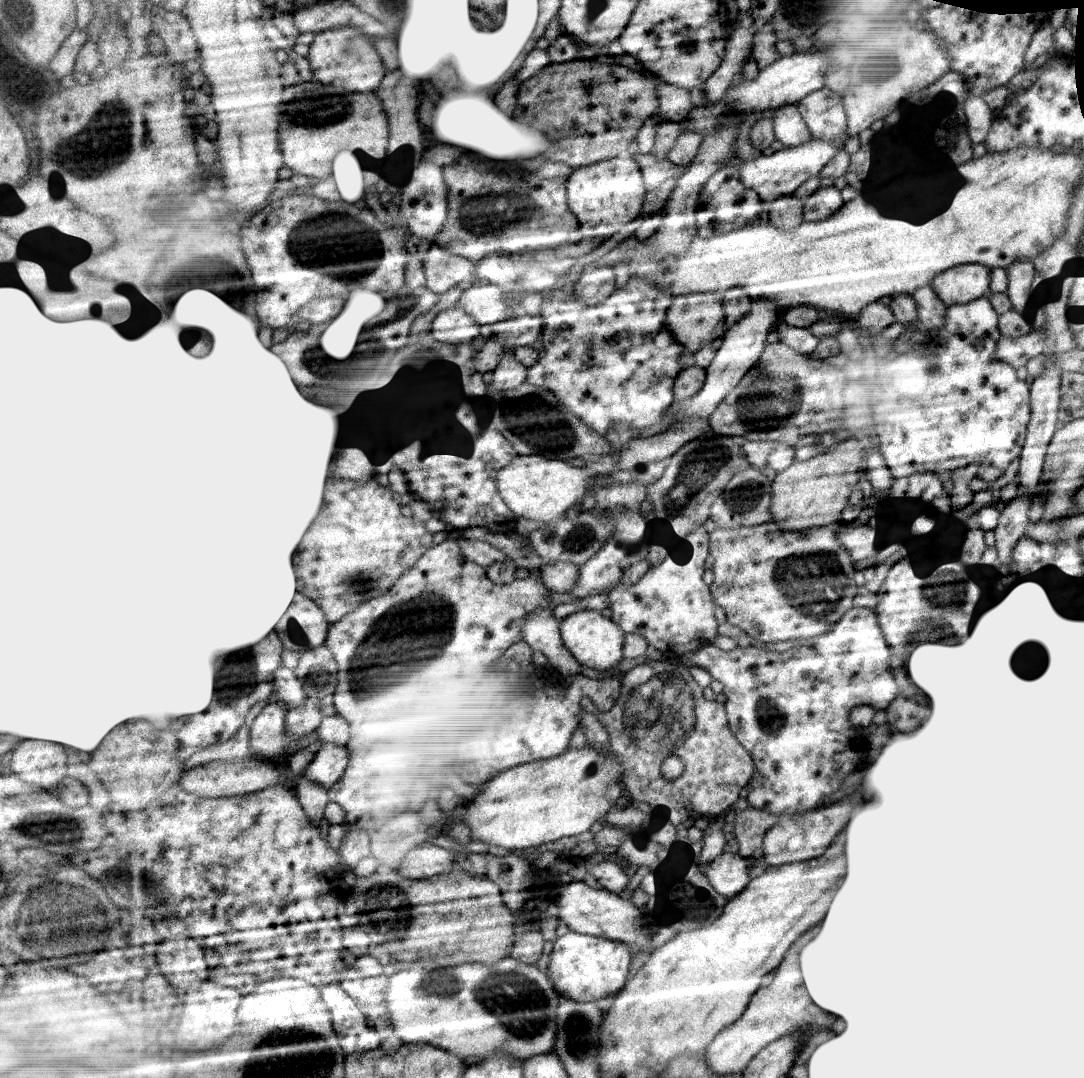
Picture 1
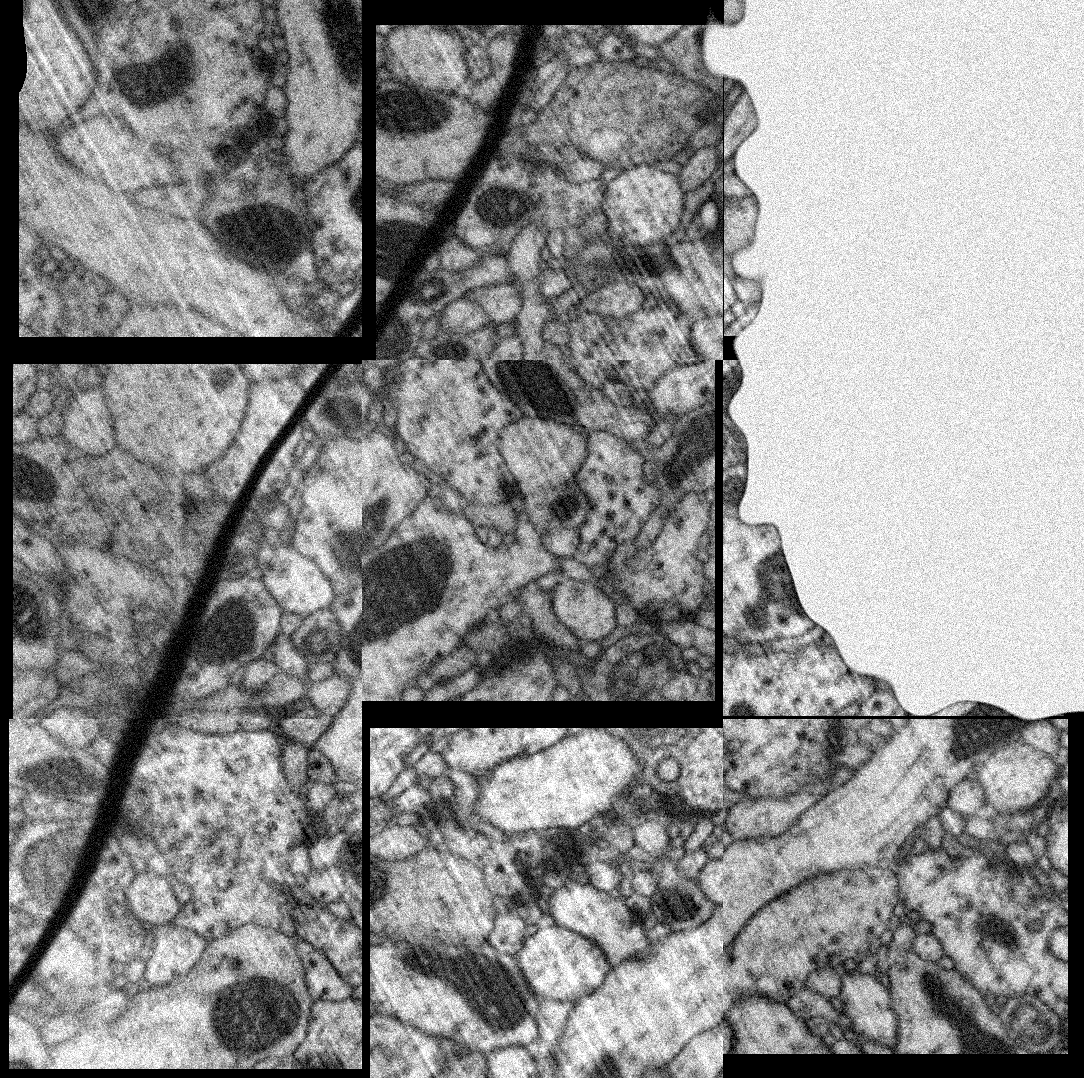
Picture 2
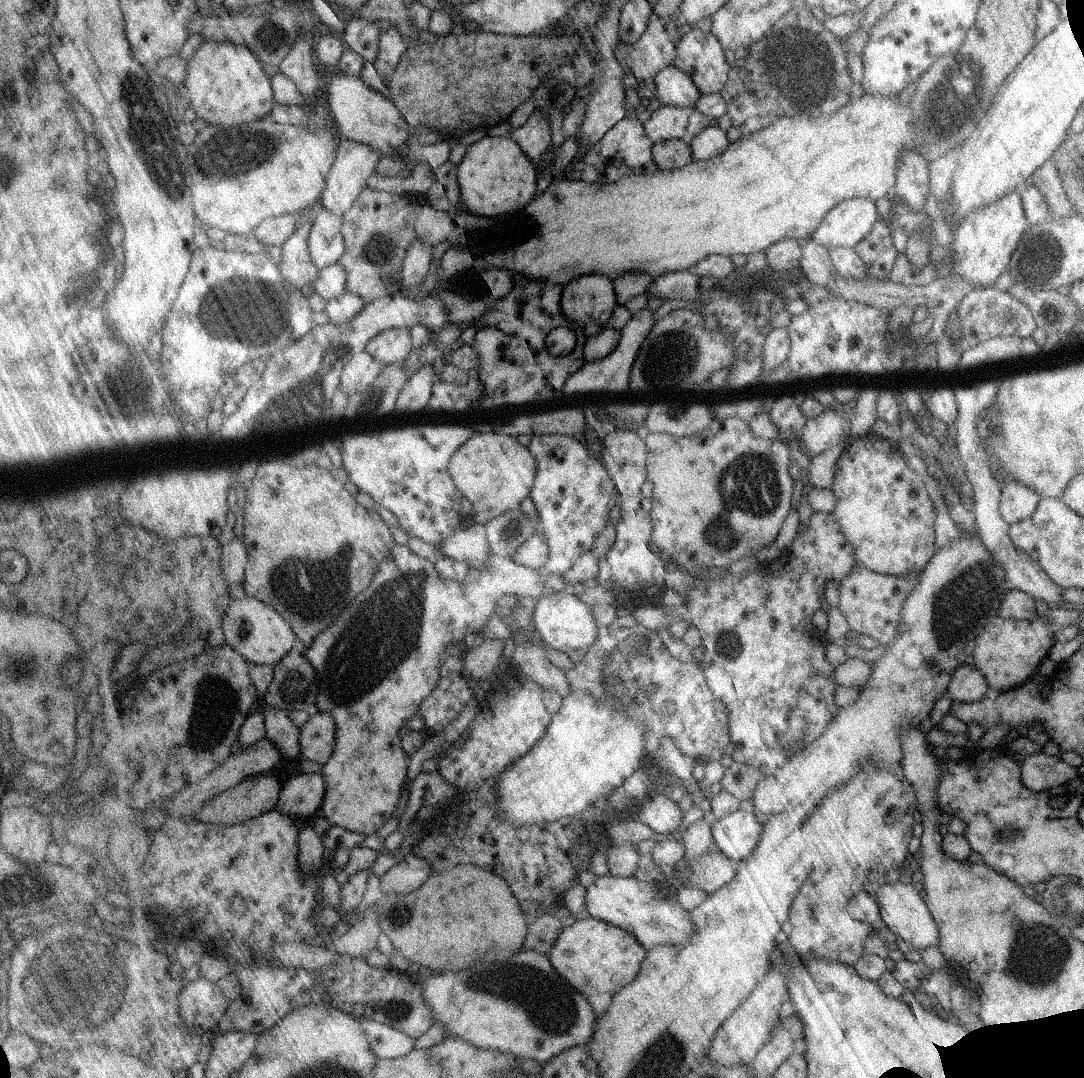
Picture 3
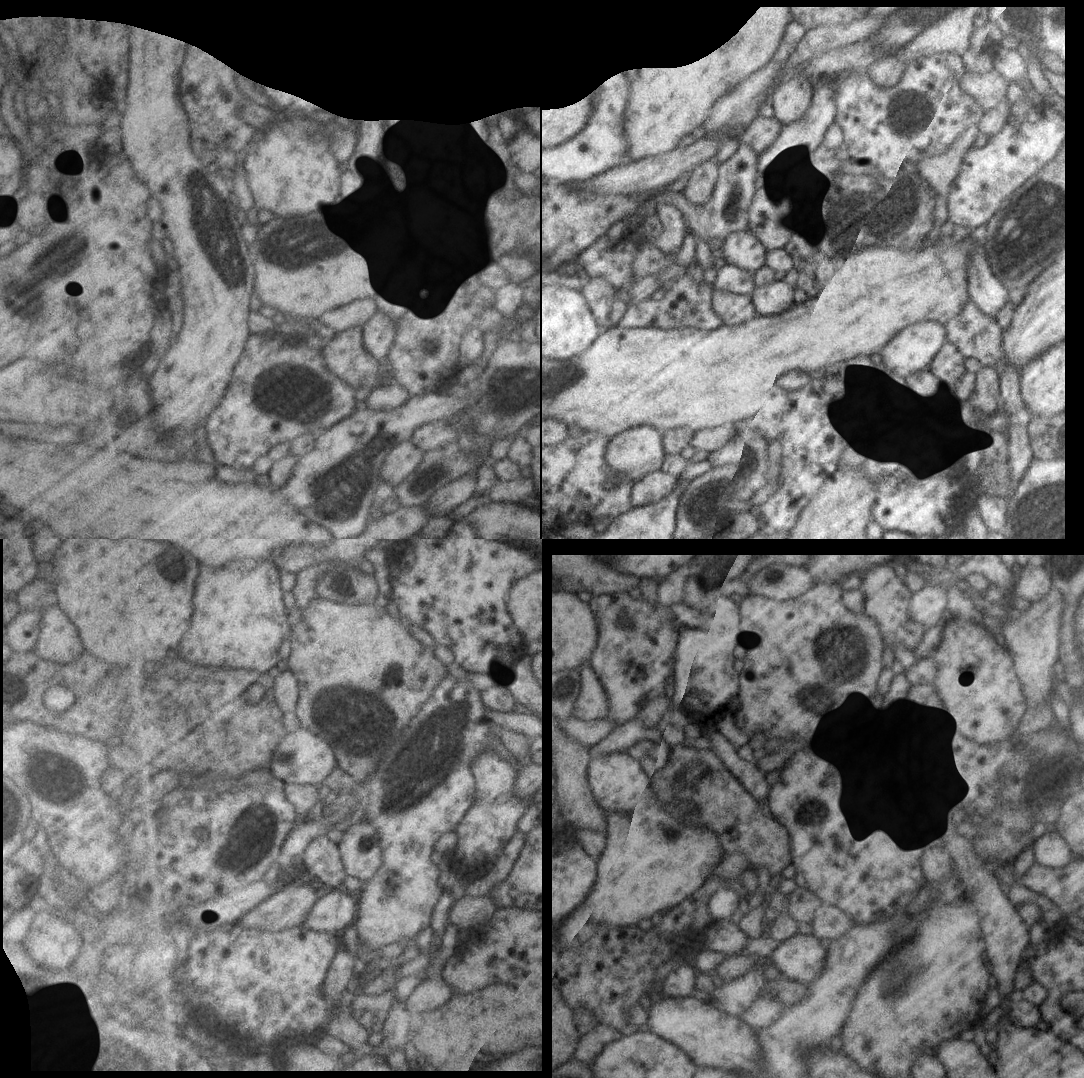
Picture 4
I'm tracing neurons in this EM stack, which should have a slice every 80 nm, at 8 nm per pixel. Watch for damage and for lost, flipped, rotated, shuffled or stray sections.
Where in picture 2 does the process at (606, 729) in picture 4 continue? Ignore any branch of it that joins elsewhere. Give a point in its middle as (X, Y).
(390, 616)

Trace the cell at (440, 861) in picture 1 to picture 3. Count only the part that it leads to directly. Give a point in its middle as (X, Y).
(409, 874)

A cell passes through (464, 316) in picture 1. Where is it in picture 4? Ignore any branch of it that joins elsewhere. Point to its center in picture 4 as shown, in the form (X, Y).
(404, 459)

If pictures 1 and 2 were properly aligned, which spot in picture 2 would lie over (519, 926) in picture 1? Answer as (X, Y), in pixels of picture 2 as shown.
(498, 913)

